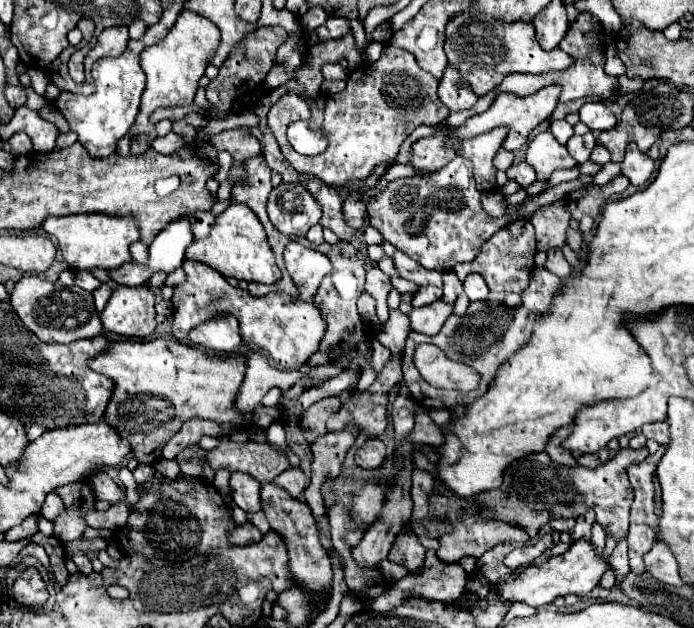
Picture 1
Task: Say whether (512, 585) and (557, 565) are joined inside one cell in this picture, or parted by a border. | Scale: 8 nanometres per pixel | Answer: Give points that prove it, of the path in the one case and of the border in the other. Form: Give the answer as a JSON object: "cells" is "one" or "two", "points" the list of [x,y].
{"cells":"one","points":[[536,582]]}

